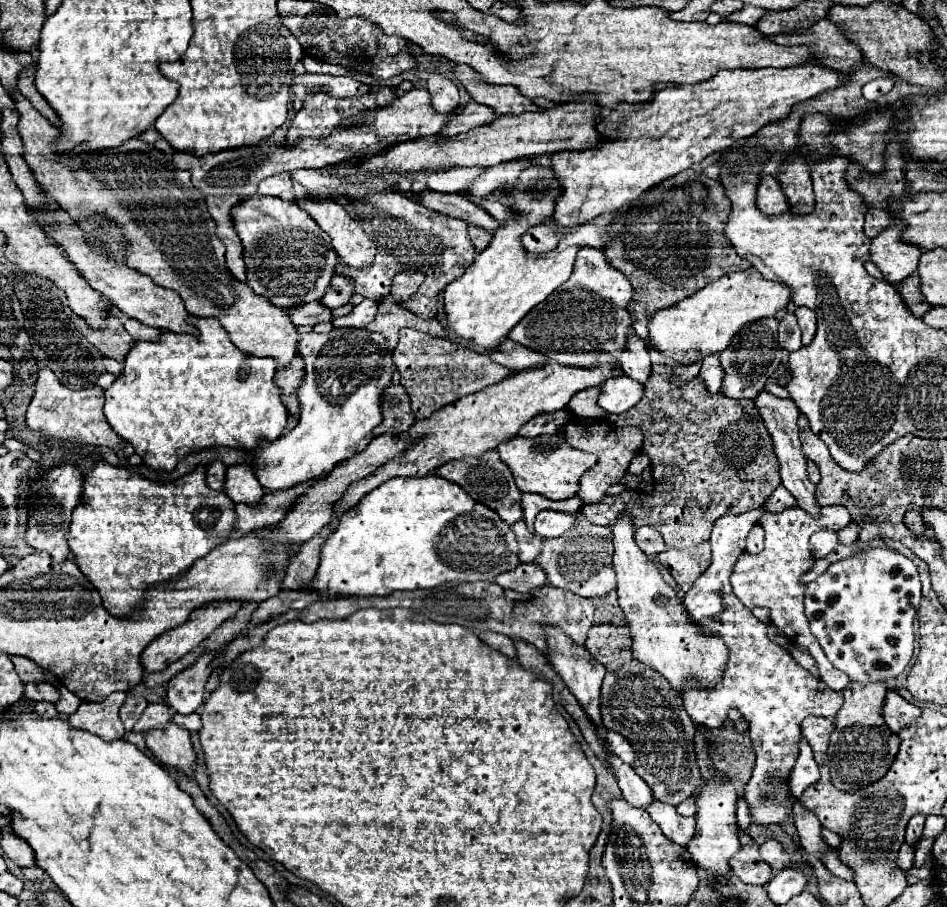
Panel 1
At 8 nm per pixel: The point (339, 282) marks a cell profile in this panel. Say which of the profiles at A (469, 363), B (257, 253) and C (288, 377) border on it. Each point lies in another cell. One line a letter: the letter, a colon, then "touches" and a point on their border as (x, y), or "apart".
A: apart
B: touches (327, 287)
C: apart

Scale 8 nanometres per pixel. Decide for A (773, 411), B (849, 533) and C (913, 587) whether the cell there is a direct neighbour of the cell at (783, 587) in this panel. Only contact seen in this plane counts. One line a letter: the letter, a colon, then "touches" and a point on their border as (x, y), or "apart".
A: touches (809, 513)
B: touches (844, 526)
C: touches (818, 640)

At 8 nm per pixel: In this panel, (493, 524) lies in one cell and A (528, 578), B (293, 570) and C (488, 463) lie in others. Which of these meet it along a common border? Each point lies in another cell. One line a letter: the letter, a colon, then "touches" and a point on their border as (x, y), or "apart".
A: touches (505, 571)
B: touches (318, 562)
C: touches (473, 499)

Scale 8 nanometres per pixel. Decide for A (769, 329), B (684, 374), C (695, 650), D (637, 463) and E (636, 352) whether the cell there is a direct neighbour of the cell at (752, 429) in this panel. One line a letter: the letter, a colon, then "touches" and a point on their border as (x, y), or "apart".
A: touches (735, 398)
B: touches (674, 384)
C: touches (618, 514)
D: touches (647, 456)
E: touches (650, 365)

